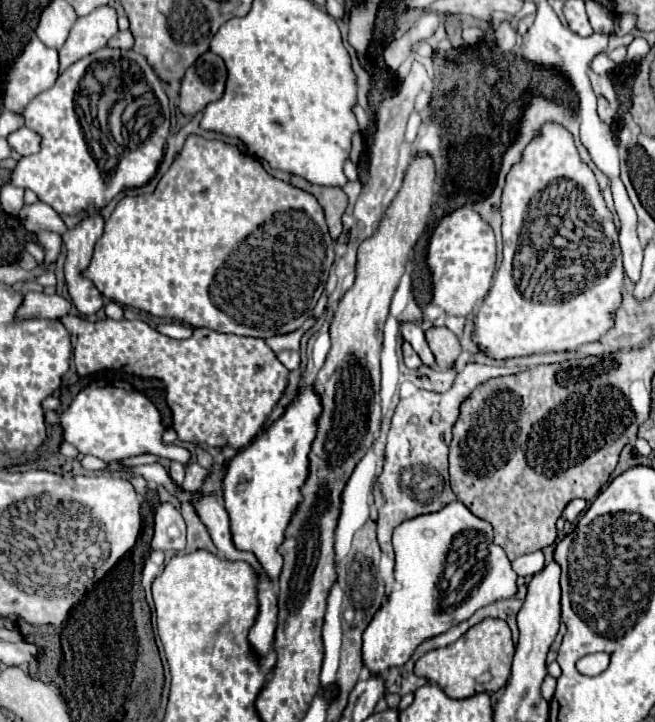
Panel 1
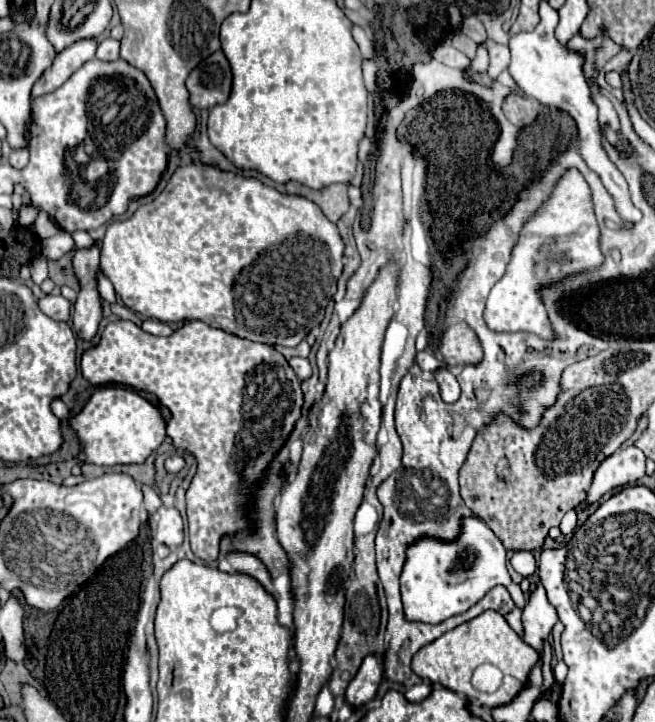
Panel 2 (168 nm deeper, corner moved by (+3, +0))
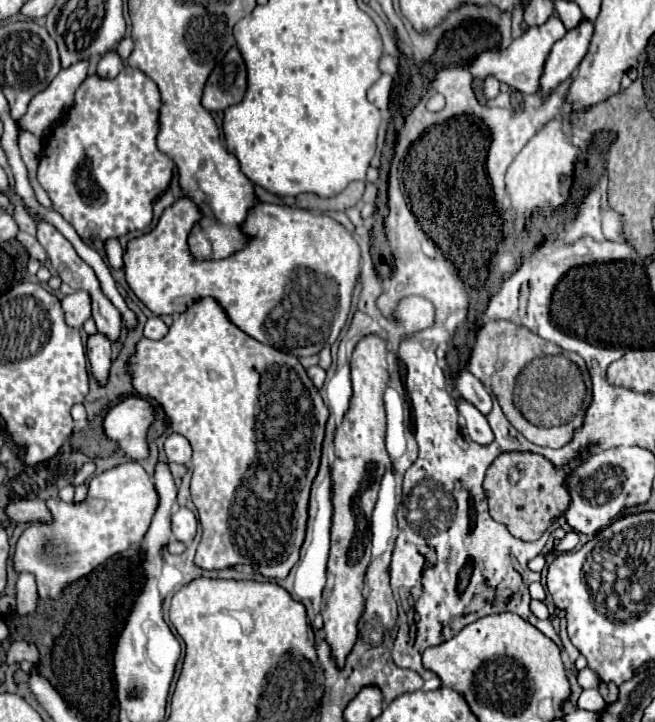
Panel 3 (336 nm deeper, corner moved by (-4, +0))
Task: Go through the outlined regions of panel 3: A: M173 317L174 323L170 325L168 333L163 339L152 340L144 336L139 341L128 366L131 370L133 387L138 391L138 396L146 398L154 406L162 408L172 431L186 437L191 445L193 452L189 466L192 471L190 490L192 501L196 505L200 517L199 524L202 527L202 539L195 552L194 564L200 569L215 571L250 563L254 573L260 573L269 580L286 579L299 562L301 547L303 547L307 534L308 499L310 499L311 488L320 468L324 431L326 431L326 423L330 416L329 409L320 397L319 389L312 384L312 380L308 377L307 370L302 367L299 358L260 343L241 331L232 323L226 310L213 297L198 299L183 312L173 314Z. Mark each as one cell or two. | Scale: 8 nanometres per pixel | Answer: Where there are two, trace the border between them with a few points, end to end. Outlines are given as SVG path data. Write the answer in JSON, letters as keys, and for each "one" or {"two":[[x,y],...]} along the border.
{"A":"one"}

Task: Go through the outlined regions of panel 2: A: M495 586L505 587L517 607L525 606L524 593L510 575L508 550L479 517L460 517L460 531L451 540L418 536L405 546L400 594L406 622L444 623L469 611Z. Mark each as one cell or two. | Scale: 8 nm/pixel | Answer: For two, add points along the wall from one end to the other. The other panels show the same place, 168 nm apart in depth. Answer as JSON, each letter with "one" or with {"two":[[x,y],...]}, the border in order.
{"A":"one"}

